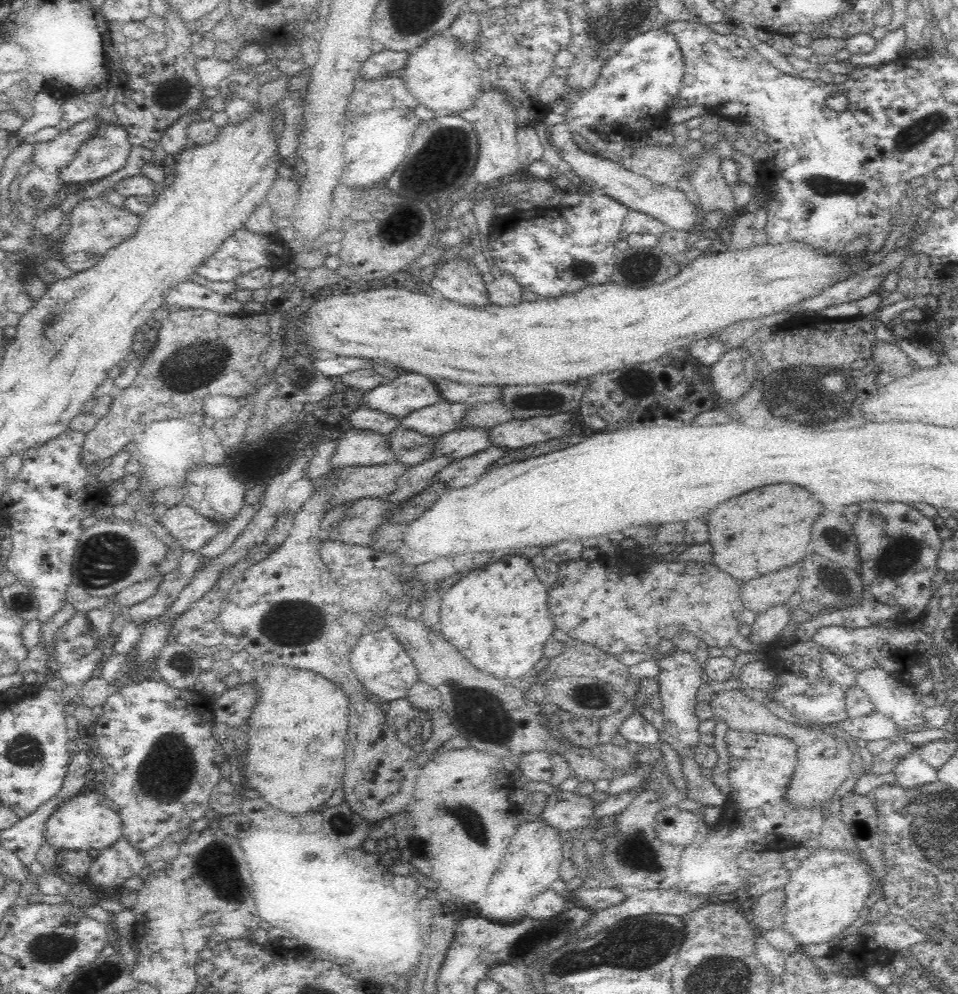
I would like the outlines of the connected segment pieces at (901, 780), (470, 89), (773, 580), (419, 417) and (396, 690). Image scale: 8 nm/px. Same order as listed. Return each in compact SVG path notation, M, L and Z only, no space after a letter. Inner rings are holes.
M916 749L898 762L893 773L896 775L896 783L904 790L916 790L918 786L924 786L924 784L937 780L937 770L922 760Z
M441 34L430 36L411 52L401 75L414 99L437 115L459 114L474 106L482 94L482 69L476 64L471 51L455 37L448 39Z
M794 564L742 582L739 597L743 609L747 608L758 615L770 607L786 604L788 598L798 591L801 571L802 564Z
M442 400L438 404L411 412L401 419L401 426L424 436L441 437L456 430L456 426L462 422L462 418L470 407L470 404Z
M390 630L371 631L370 634L362 635L351 648L349 664L354 674L358 676L360 684L366 686L366 688L360 686L361 689L378 695L386 702L404 699L410 687L419 681L419 674L412 657Z

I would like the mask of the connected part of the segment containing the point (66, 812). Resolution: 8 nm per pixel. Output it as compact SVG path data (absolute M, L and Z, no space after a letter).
M85 789L70 800L62 803L58 810L44 822L44 838L46 839L47 854L56 850L86 850L97 853L112 846L120 836L123 836L121 814L118 808L106 795Z

